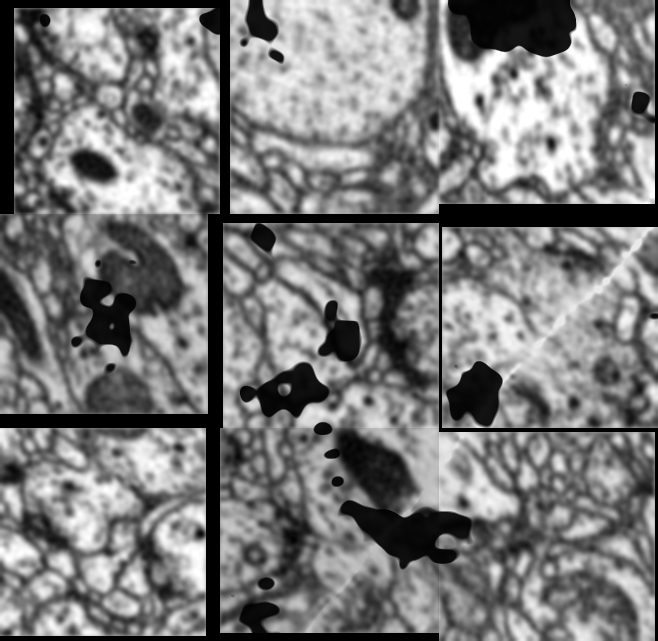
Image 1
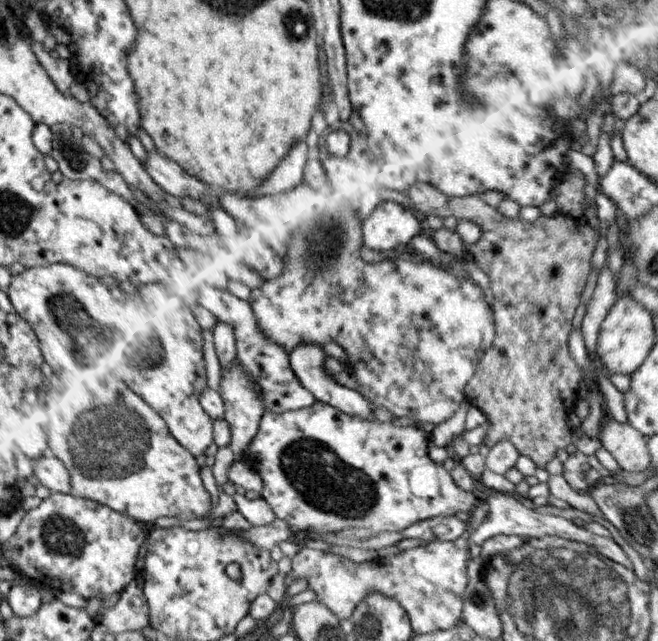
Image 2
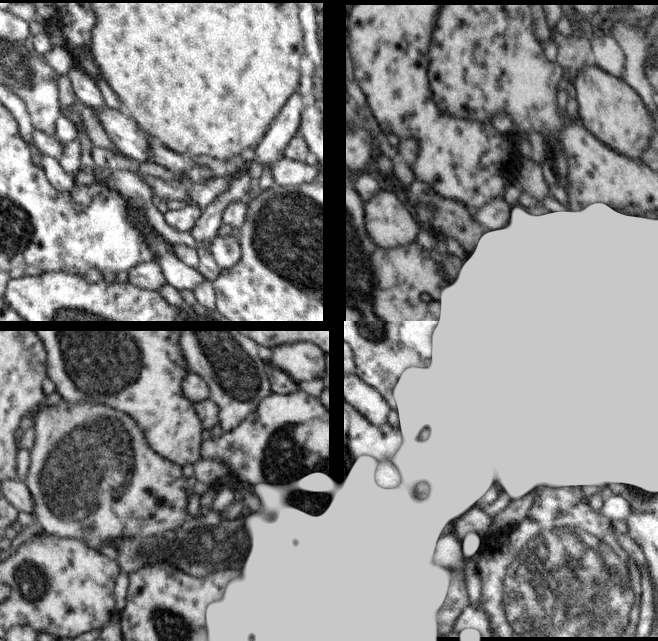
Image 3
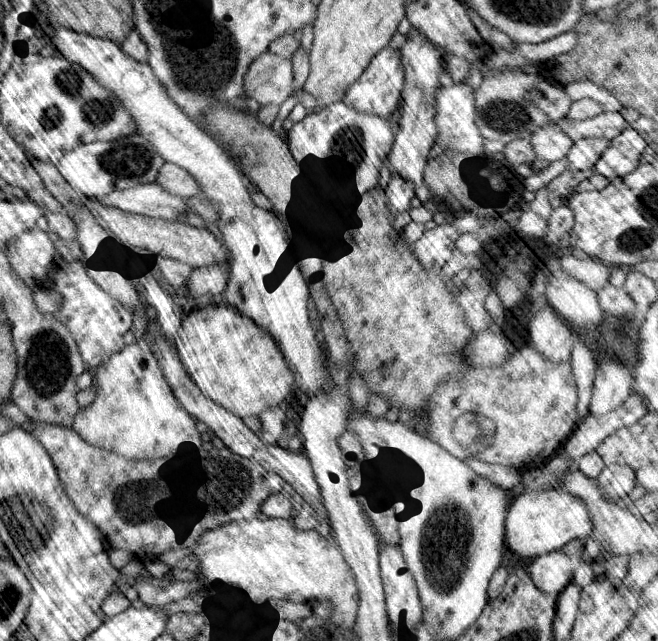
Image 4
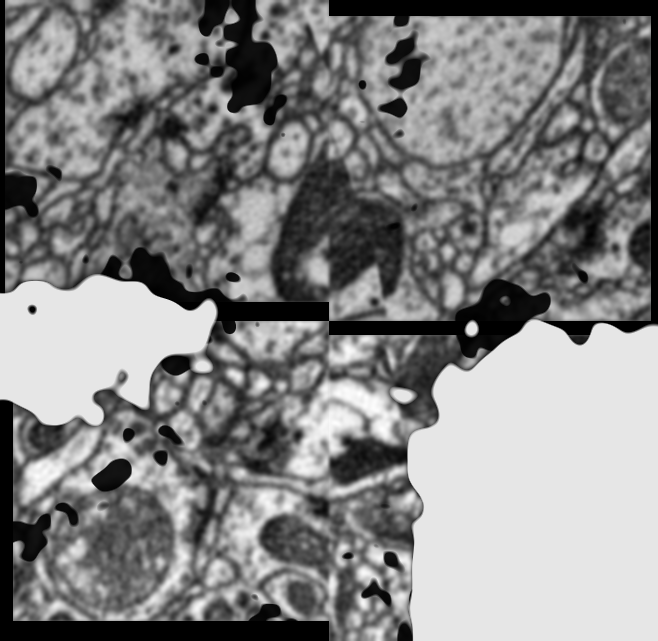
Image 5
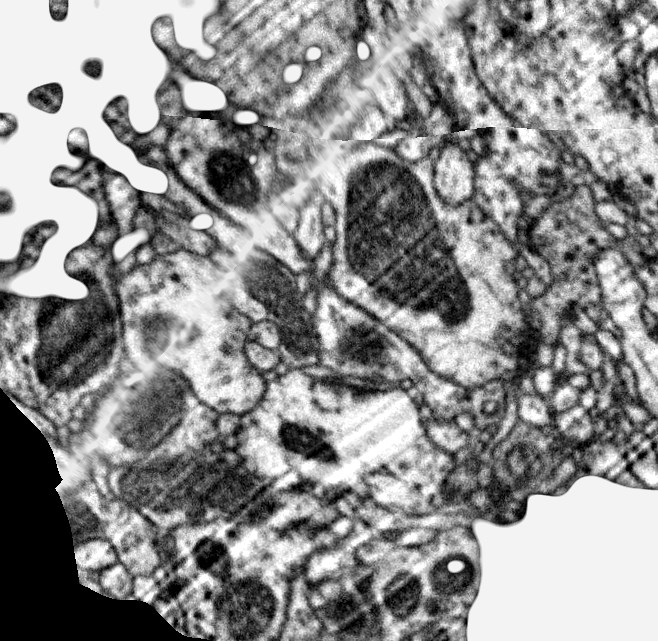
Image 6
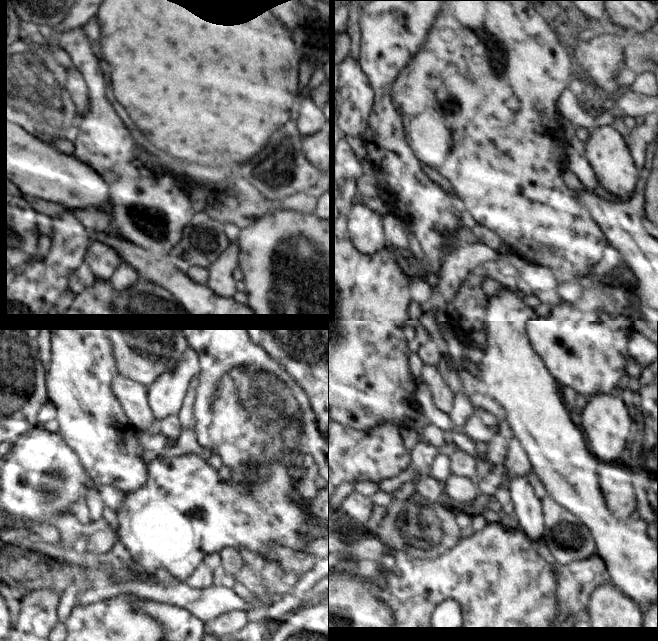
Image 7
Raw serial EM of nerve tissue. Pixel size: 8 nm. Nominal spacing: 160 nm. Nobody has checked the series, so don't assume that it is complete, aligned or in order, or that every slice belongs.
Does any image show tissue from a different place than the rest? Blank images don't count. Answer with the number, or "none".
4

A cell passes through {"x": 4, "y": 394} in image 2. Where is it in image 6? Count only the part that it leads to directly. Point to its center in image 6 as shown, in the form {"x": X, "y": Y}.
{"x": 55, "y": 333}

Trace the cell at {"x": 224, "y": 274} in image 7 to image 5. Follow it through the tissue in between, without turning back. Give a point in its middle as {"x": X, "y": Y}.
{"x": 453, "y": 291}

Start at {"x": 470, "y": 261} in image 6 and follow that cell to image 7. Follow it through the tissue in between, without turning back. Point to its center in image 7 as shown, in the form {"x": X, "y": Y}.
{"x": 342, "y": 317}

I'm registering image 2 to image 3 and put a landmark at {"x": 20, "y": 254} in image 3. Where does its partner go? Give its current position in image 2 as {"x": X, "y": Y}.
{"x": 5, "y": 249}

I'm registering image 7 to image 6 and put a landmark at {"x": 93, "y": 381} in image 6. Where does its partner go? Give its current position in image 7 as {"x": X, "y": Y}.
{"x": 14, "y": 425}

